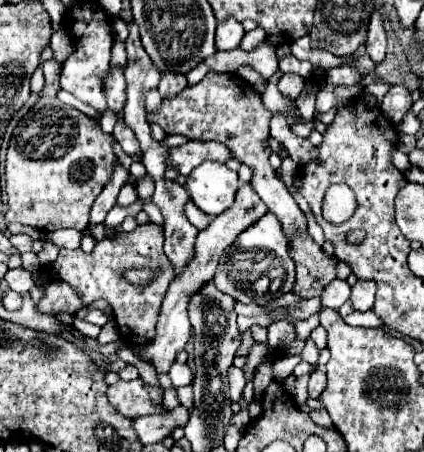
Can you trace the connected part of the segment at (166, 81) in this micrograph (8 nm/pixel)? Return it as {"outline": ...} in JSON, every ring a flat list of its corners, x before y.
{"outline":[[167,71,161,75,161,81,159,81,159,93,165,97,165,95,173,95,173,93,179,93,183,87,187,85,187,77,181,75,181,73,173,73,173,71]]}

